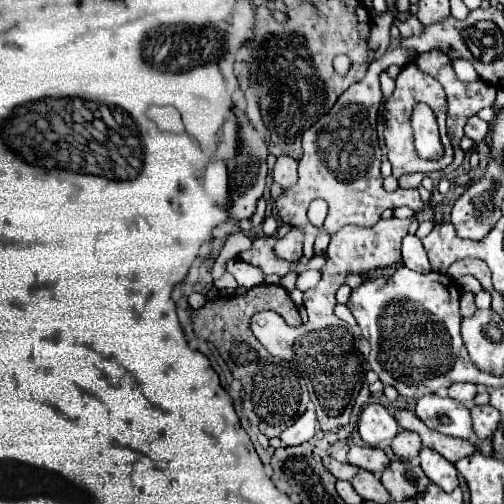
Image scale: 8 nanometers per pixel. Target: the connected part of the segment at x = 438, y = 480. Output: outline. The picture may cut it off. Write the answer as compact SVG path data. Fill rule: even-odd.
M423 447L421 453L419 453L419 459L421 459L421 467L423 467L425 475L435 485L439 485L443 491L449 493L459 485L455 465L449 463L447 459L443 459L443 455L439 455L437 451L431 451L431 449Z

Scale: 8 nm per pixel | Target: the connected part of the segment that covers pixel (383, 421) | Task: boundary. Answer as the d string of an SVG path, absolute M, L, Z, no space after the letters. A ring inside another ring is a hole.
M373 403L361 411L357 429L367 445L379 447L381 443L391 441L397 435L397 421L383 405Z

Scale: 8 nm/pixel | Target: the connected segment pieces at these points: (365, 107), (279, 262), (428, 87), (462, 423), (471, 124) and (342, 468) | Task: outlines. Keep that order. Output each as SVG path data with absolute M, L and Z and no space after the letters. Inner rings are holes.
M401 47L393 51L389 49L381 59L373 61L365 77L359 83L351 85L337 99L331 111L303 133L303 157L299 163L299 181L295 183L295 187L285 189L285 193L277 197L275 205L281 221L303 229L305 257L313 257L313 243L319 231L307 219L307 209L313 199L325 199L329 203L322 228L330 236L346 224L373 227L381 219L381 213L385 209L395 209L401 205L407 205L413 211L423 209L423 201L417 189L397 189L395 193L389 193L383 189L383 175L379 171L381 147L377 141L377 109L383 99L379 87L379 73L387 69L391 63L405 65L407 51Z
M277 235L253 239L253 245L251 245L247 251L241 251L241 253L239 253L239 259L241 259L241 261L247 261L247 263L251 263L251 265L261 267L263 271L267 271L267 275L269 275L269 273L275 273L275 275L283 277L283 275L287 275L289 271L301 273L301 271L305 269L305 265L287 263L285 259L275 257L275 253L273 253L275 237L277 237Z
M407 63L397 77L397 87L395 87L393 95L383 101L383 119L385 119L383 137L385 137L385 145L387 145L387 157L389 157L389 163L393 167L395 177L401 177L405 173L415 173L415 171L421 171L421 173L441 171L453 161L453 149L451 149L451 143L449 143L449 137L445 131L445 117L447 117L447 101L445 101L445 91L441 87L441 83L435 81L431 75L423 73L415 63ZM431 99L433 99L433 111L435 111L435 117L439 123L439 133L441 133L441 143L443 143L443 155L437 161L419 159L415 155L413 135L411 135L411 107L415 103L423 103L423 101L431 101Z
M435 393L425 395L417 401L415 415L429 427L443 435L457 437L467 441L473 433L471 413L469 407L451 399L451 397L439 397Z
M473 115L465 125L465 135L473 139L473 143L481 143L487 133L489 133L489 125L483 123L483 119L479 119L477 115Z
M325 457L323 459L323 465L327 467L327 471L335 477L335 479L345 479L345 481L351 481L355 475L357 475L357 467L351 467L349 463L339 463L331 457Z

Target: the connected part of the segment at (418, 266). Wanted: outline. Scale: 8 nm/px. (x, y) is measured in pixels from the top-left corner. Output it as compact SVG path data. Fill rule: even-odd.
M405 235L403 237L403 263L419 273L429 273L431 265L427 259L427 253L423 251L421 239L417 235Z

